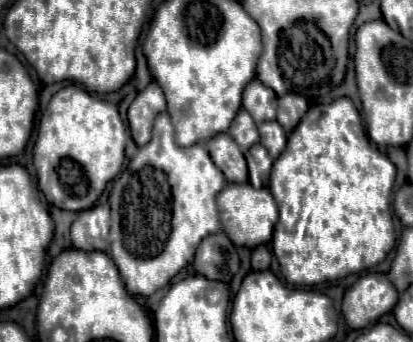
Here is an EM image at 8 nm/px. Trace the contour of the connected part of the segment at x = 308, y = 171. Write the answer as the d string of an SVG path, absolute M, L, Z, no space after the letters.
M338 98L330 104L312 106L288 136L288 146L274 162L270 176L270 192L274 194L280 210L272 250L280 262L280 274L284 280L296 286L314 286L346 278L348 274L368 270L382 262L396 242L390 214L394 176L394 164L370 144L360 112L350 98Z

